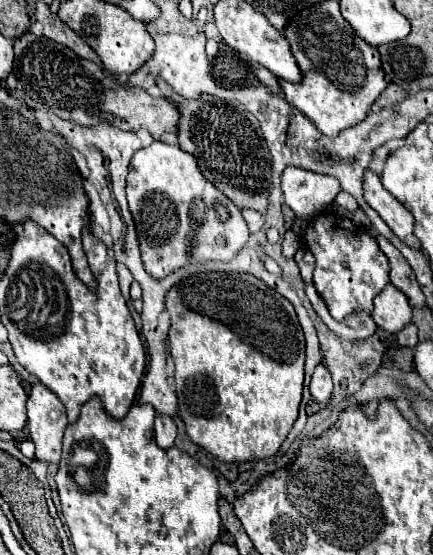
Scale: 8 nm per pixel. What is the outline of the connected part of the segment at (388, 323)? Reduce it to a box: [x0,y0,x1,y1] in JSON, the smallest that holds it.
[372,284,412,334]

